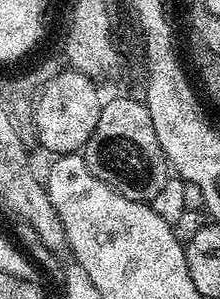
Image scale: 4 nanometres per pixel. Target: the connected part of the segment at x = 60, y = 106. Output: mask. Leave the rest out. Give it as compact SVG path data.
M66 69L36 96L33 123L37 126L37 139L47 150L53 151L54 156L80 152L87 145L91 133L95 133L103 102L103 95L97 92L97 87L98 84L91 77Z

